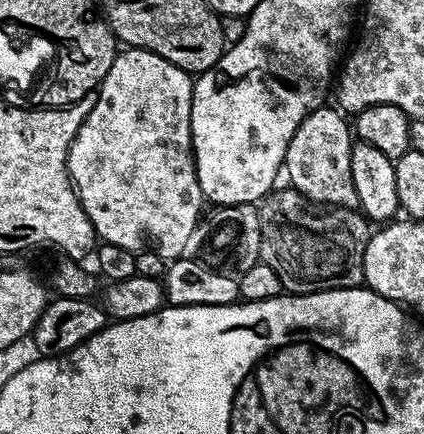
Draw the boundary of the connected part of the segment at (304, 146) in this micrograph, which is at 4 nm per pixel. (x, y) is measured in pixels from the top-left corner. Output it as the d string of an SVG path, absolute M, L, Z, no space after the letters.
M328 107L315 108L298 130L294 130L294 138L290 138L290 146L286 150L283 171L286 176L288 172L287 183L301 192L306 200L325 206L356 208L358 194L354 190L354 174L350 174L354 132L349 121L347 124L335 107Z

